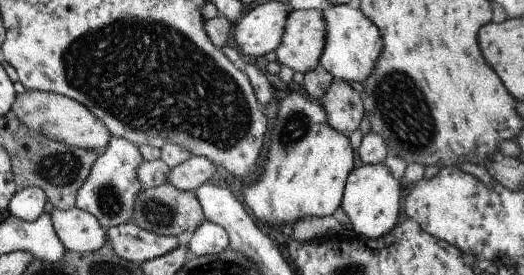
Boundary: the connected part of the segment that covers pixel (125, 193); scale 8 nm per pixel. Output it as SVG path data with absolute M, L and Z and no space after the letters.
M113 136L109 145L99 152L91 175L76 196L76 207L95 215L105 229L131 222L135 197L145 189L138 181L137 175L137 167L143 161L145 159L139 151L139 146L123 137Z

